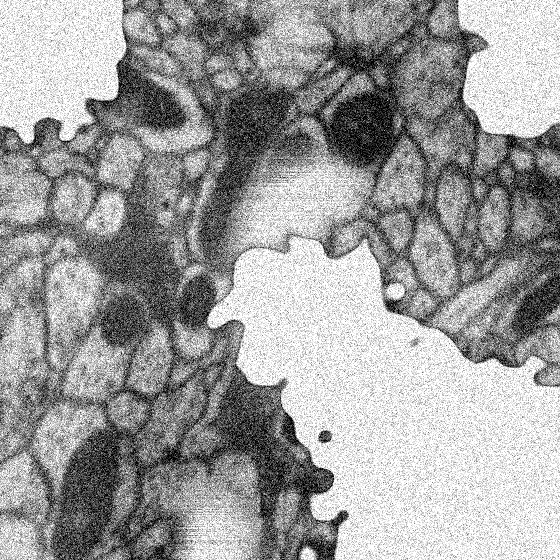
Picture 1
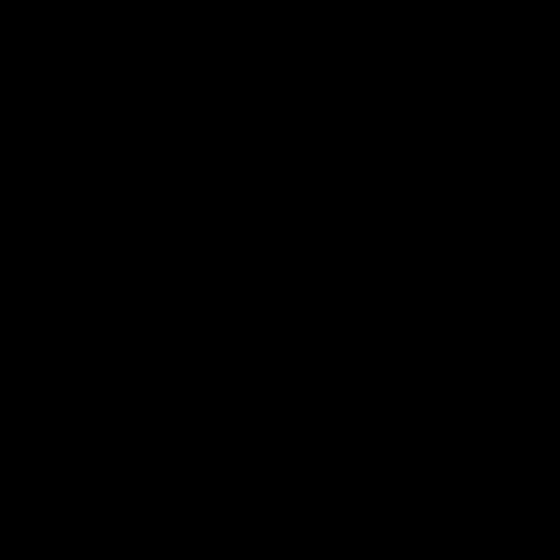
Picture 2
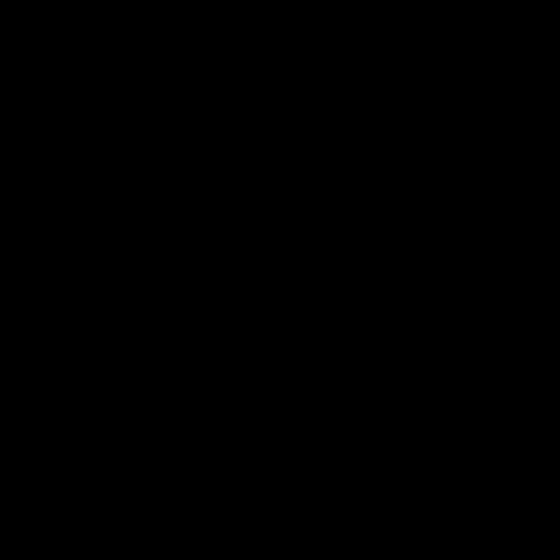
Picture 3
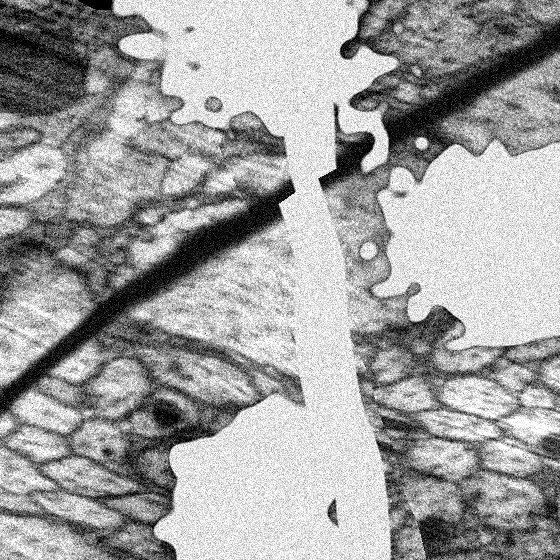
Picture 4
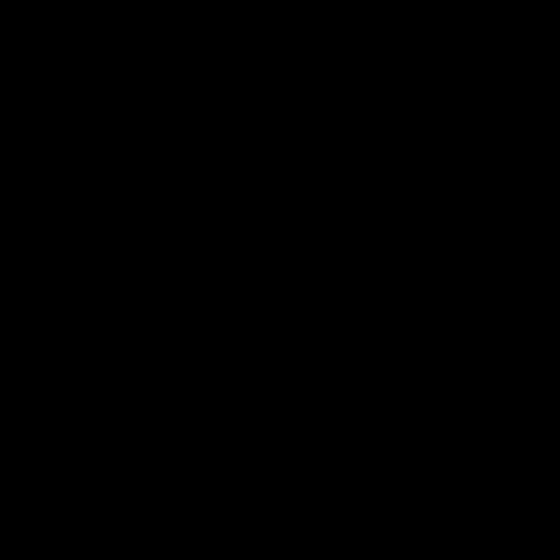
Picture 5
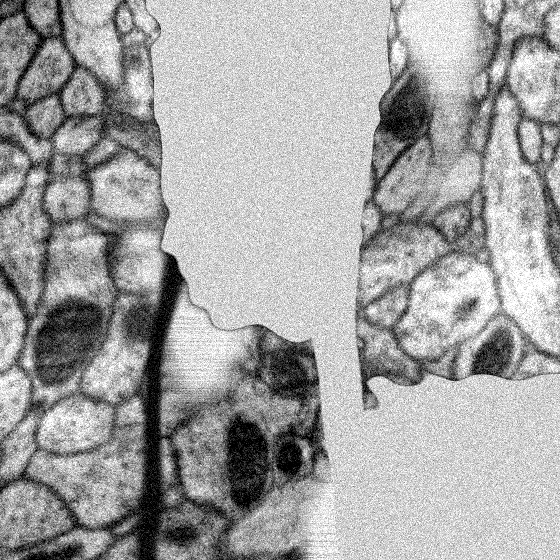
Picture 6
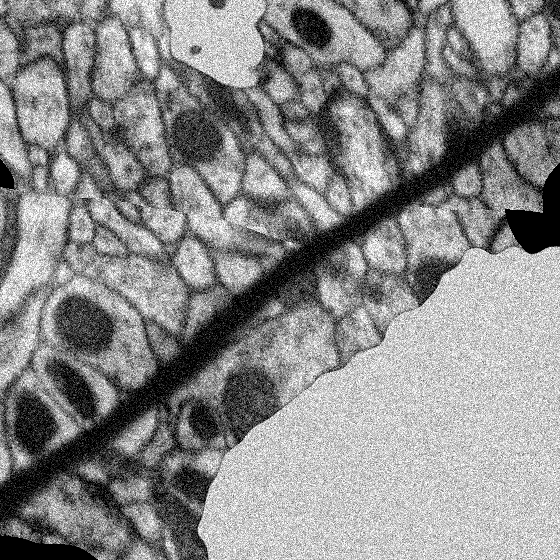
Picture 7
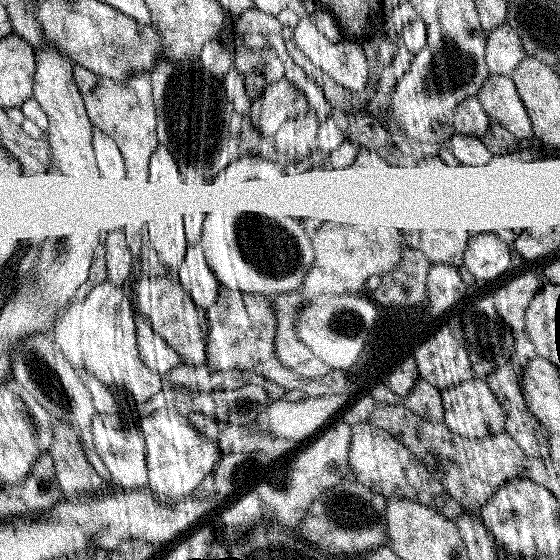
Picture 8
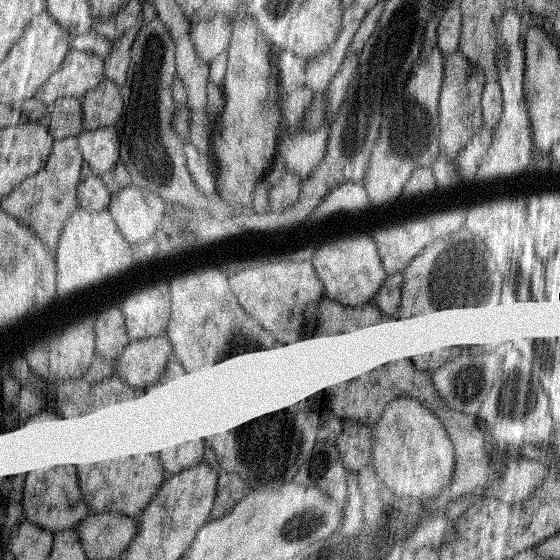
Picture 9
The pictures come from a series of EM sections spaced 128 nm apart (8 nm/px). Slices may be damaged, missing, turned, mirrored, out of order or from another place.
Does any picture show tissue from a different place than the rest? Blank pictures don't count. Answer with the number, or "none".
4

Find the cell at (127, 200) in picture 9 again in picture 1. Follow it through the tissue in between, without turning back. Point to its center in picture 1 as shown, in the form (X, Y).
(122, 160)

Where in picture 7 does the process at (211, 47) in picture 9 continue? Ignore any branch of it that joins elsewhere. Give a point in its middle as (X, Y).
(327, 33)

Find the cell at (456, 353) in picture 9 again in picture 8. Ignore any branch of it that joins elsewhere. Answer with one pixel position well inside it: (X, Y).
(98, 336)

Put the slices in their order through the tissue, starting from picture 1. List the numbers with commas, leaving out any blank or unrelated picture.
1, 8, 6, 7, 9

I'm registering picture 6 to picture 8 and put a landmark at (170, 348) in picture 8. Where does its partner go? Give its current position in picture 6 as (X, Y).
(376, 292)

